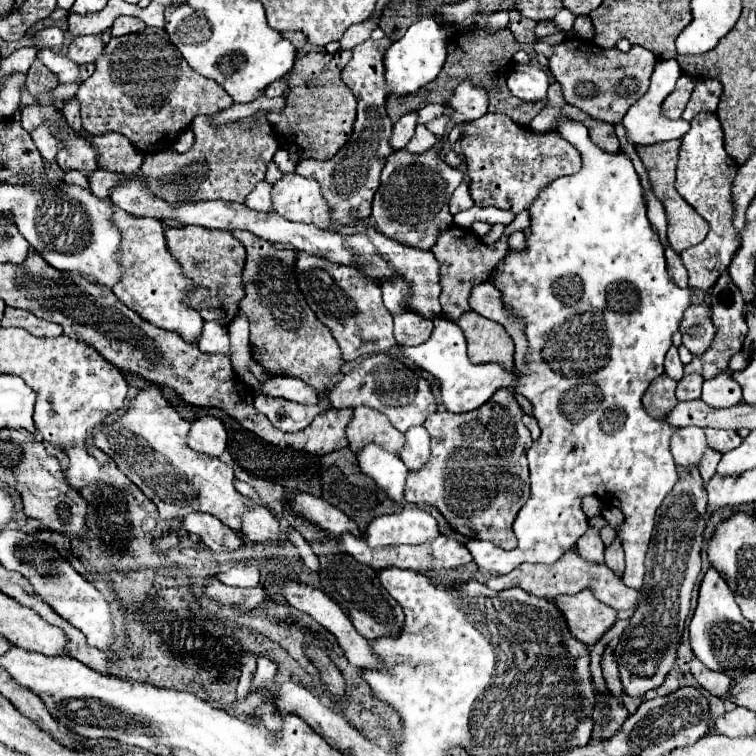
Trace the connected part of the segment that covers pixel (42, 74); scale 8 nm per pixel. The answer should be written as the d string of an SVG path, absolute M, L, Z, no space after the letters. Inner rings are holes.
M36 58L28 70L28 78L26 78L26 90L32 96L38 96L40 92L48 92L54 86L58 86L58 78Z

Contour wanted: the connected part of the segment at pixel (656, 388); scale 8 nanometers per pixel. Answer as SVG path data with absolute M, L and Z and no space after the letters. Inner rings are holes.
M662 374L658 376L650 388L646 390L646 394L642 396L642 404L646 408L646 412L656 418L656 420L664 420L666 422L666 416L672 412L672 408L676 406L676 396L674 396L674 390L676 390L676 380L672 380L668 374Z

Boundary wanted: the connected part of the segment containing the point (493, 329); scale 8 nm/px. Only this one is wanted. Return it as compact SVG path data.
M476 312L464 314L456 324L462 328L468 340L468 358L472 364L496 362L500 366L506 366L506 370L514 368L514 344L504 326Z

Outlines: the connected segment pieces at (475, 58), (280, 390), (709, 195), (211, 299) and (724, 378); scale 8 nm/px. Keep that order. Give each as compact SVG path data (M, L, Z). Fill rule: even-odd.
M502 28L498 32L484 32L484 30L476 30L476 32L466 32L460 34L458 38L454 38L448 44L448 56L446 56L446 64L440 70L440 74L428 82L426 86L422 86L418 92L408 94L408 96L390 96L386 100L386 110L392 122L396 122L402 114L408 114L412 110L420 110L430 102L438 102L438 104L448 104L448 98L452 98L456 86L464 80L482 86L484 90L494 90L498 88L498 92L502 90L502 84L510 72L510 64L512 64L512 54L520 50L520 44L514 40L512 32L508 28Z
M272 376L264 384L260 384L258 394L286 398L290 402L298 402L304 406L318 404L318 394L310 386L306 386L302 380L288 378L288 376Z
M698 114L692 122L692 128L684 134L678 166L676 166L676 190L678 194L710 224L708 236L696 244L686 248L680 256L688 270L688 282L692 288L708 290L716 284L722 272L728 270L730 260L738 248L738 240L732 228L732 198L730 184L736 176L738 164L728 158L724 150L724 134L716 114Z
M182 226L166 230L168 250L180 260L184 274L196 282L196 290L190 294L190 306L200 310L204 320L218 320L228 326L238 310L238 302L244 296L242 288L242 268L246 250L230 234L222 230L204 230L202 226Z
M732 370L706 380L702 386L702 400L714 408L728 408L732 404L738 404L742 400L742 394L740 384L732 378Z

